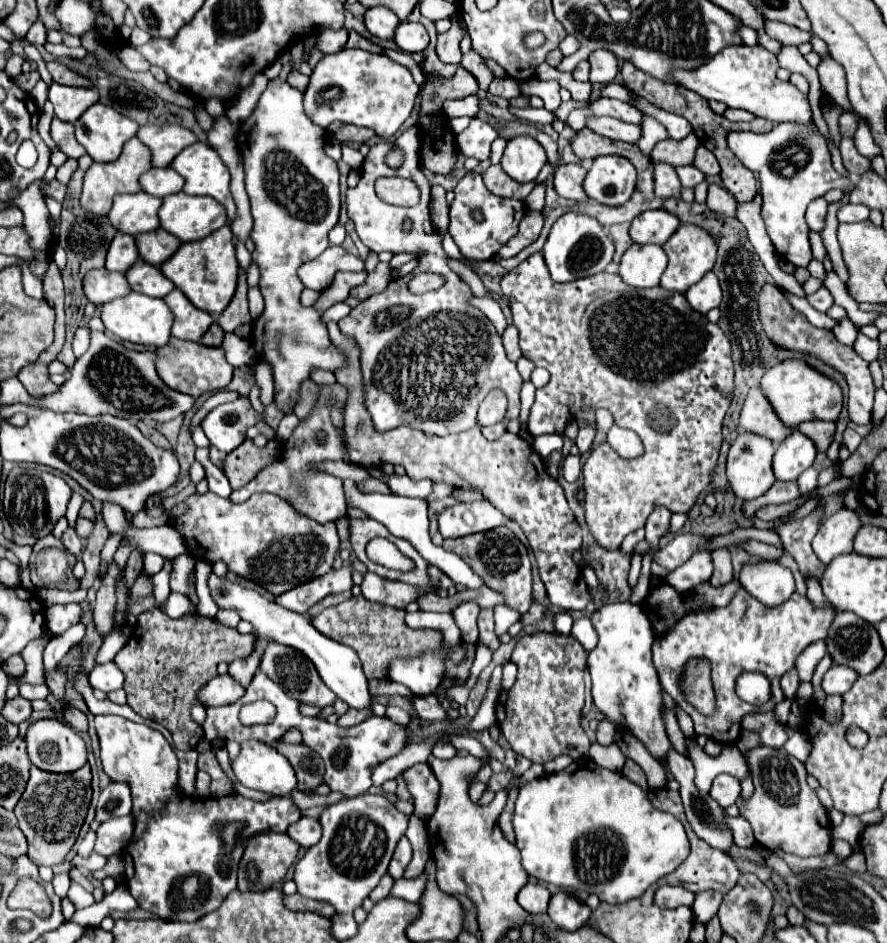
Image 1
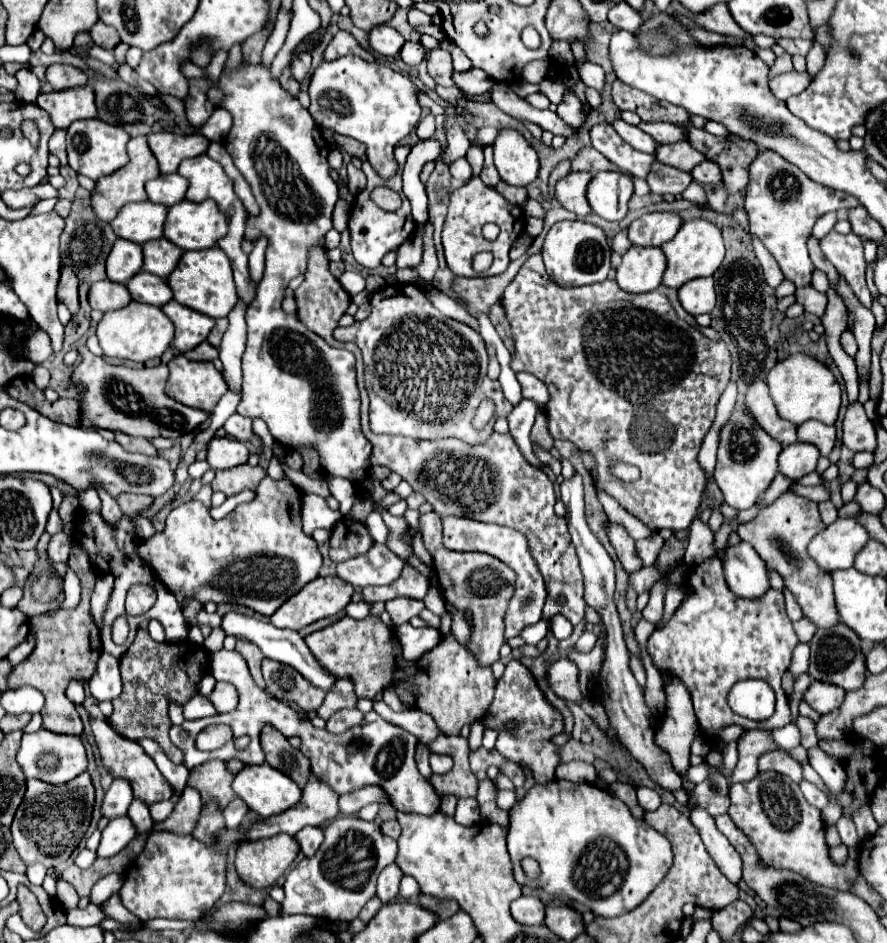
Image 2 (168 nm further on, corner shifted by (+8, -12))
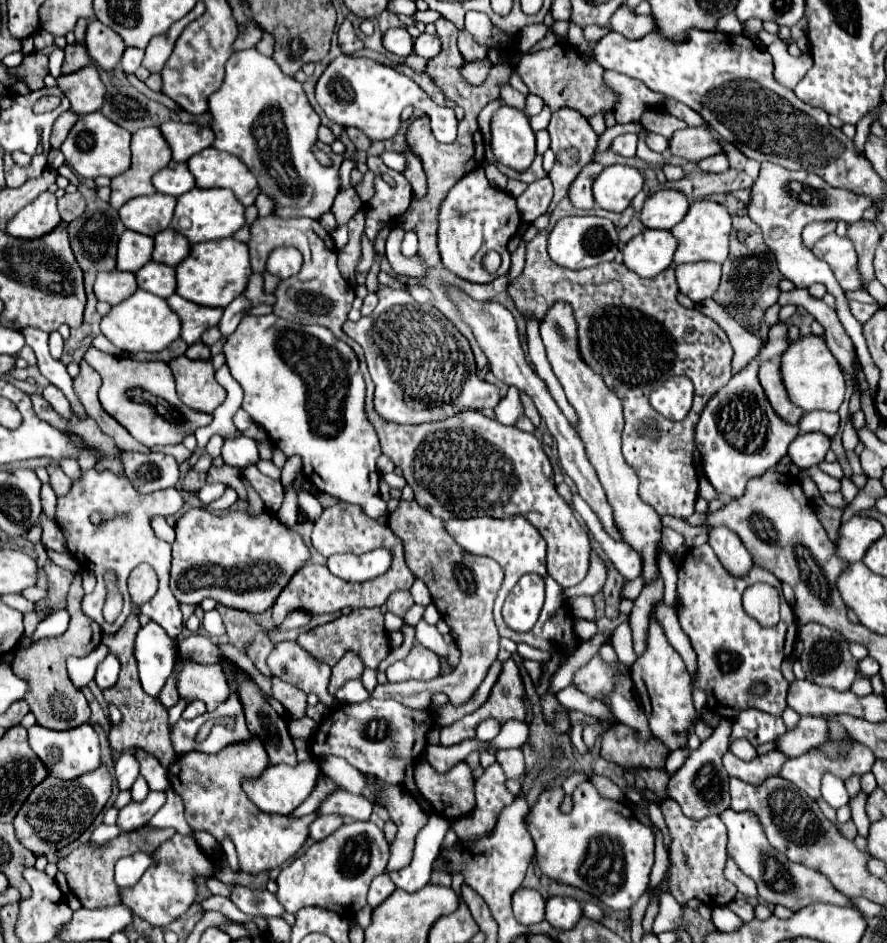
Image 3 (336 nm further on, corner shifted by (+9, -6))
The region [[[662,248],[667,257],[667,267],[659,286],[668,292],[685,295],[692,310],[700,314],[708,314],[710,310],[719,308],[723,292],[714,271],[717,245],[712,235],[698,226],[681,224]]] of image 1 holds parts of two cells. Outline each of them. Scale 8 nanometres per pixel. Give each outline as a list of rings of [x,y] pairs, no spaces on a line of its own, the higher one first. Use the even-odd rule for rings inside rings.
[[[681,224],[678,230],[662,245],[667,267],[660,279],[660,287],[668,292],[686,295],[688,288],[700,282],[707,272],[713,271],[717,259],[717,245],[712,235],[692,224]]]
[[[715,271],[707,272],[700,282],[688,288],[685,297],[692,310],[700,314],[719,308],[723,292]]]

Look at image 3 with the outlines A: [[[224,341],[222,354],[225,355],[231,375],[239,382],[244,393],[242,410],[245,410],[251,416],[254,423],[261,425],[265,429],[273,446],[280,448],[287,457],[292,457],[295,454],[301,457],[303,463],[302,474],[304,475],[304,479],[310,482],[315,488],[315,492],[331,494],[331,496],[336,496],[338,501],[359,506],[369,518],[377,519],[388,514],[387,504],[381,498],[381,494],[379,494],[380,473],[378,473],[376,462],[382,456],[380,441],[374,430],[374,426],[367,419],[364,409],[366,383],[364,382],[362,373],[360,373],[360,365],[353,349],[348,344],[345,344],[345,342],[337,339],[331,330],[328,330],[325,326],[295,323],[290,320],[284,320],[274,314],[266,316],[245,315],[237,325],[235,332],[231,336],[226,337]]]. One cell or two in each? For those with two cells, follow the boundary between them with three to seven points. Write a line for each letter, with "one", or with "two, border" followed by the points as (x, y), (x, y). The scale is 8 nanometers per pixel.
A: one

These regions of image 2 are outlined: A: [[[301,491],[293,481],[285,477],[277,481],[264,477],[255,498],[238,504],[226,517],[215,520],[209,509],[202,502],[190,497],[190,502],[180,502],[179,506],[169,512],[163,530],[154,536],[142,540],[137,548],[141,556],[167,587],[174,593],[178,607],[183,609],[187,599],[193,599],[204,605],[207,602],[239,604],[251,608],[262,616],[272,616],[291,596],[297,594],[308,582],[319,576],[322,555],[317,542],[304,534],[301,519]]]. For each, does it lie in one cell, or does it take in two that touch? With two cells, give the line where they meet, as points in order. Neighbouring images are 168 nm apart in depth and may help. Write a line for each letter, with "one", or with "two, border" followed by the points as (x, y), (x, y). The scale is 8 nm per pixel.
A: one

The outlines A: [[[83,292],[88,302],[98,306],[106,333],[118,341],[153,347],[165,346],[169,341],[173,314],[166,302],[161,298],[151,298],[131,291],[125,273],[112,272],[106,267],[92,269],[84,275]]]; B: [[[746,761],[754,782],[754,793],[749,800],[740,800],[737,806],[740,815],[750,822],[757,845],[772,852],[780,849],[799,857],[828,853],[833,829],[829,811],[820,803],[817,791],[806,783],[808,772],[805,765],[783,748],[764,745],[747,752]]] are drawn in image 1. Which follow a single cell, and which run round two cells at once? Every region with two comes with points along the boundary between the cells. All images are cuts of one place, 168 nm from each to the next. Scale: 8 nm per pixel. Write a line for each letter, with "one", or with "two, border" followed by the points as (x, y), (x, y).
A: two, border (131, 291), (120, 297), (115, 297), (99, 308)
B: one

